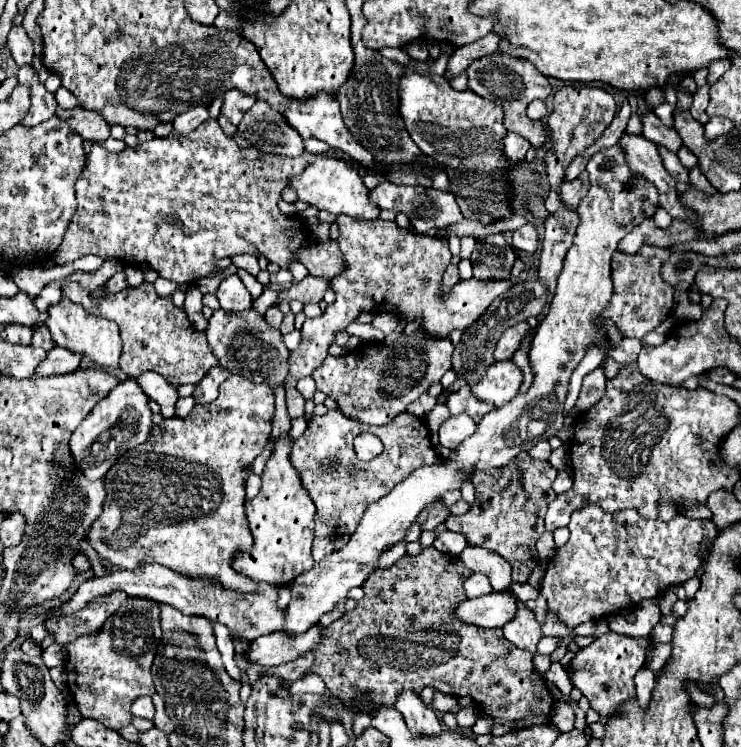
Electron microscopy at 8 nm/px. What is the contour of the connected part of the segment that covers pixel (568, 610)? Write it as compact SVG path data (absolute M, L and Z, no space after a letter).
M580 508L572 514L570 524L570 540L556 550L554 558L548 564L544 582L540 586L542 596L548 602L548 608L554 610L568 628L576 628L578 624L590 622L600 616L608 616L610 612L630 608L640 604L646 598L656 598L670 586L680 586L688 578L696 574L696 570L704 564L704 556L708 554L708 544L716 538L718 528L708 526L706 520L692 520L684 514L674 516L670 522L644 520L636 510L622 510L616 514L608 514L592 508Z

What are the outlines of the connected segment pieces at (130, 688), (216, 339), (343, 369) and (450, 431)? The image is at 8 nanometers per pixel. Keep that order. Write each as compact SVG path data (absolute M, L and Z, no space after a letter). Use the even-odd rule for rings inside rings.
M130 596L96 634L84 634L66 646L68 688L80 706L82 718L98 720L110 730L130 724L130 704L138 696L154 696L156 692L150 666L160 638L160 604L150 598ZM122 610L126 610L126 614Z
M254 308L244 310L240 314L228 314L224 310L216 310L210 318L208 326L208 344L212 346L222 368L232 370L232 374L244 374L244 378L252 378L252 382L260 382L266 386L284 384L288 376L288 348L282 342L282 334L270 328Z
M422 328L414 330L410 336L400 336L388 344L374 342L374 344L360 344L356 350L346 352L344 356L328 356L320 368L312 372L312 378L316 382L316 388L336 400L338 410L364 424L374 424L374 426L384 426L388 424L394 416L406 412L406 406L414 400L418 400L434 382L440 382L444 372L450 370L450 356L452 356L452 342L450 338L434 338L430 334L424 334Z
M468 414L450 416L440 426L440 444L444 448L454 450L454 448L458 448L464 442L464 438L468 438L474 432L476 432L476 422Z

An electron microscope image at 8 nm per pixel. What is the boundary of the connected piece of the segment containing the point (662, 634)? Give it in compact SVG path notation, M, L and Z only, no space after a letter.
M658 623L649 634L649 638L652 638L652 641L655 643L668 643L670 644L672 641L672 633L673 629L669 625L661 625L662 623Z

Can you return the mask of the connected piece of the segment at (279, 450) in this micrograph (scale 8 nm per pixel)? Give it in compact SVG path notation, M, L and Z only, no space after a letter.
M282 436L276 440L276 448L270 456L270 460L266 462L264 474L262 474L262 488L258 492L256 498L246 502L246 520L248 520L248 528L252 534L252 548L248 552L238 552L232 558L232 568L236 568L236 572L252 578L254 582L268 582L274 586L286 586L290 582L294 582L296 576L300 576L302 572L308 572L314 566L312 560L312 538L314 538L314 508L312 500L308 498L308 492L304 490L304 486L300 486L300 478L296 474L296 470L292 468L292 464L288 462L288 454L290 454L290 446L292 442L288 440L288 436Z

